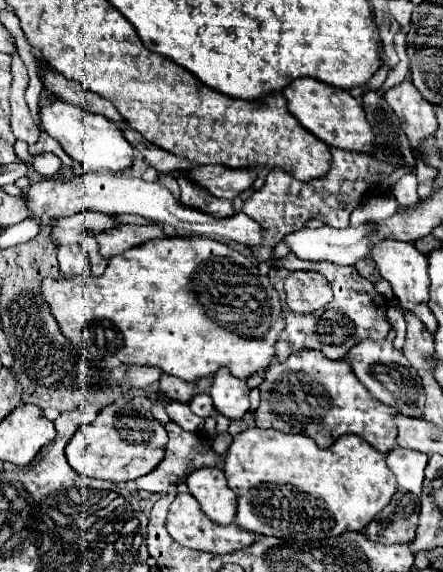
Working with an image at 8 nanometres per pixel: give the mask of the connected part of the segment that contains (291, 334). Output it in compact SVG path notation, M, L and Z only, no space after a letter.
M313 261L311 267L319 273L323 273L335 291L335 299L329 303L329 311L323 311L323 315L305 317L297 315L289 309L283 311L287 327L283 329L279 341L277 341L277 359L285 361L291 353L297 353L301 349L319 349L319 345L331 343L331 345L347 345L353 347L361 343L363 339L375 339L381 341L387 337L391 325L387 321L387 299L377 293L375 285L371 281L365 281L355 267L339 267L329 261Z

